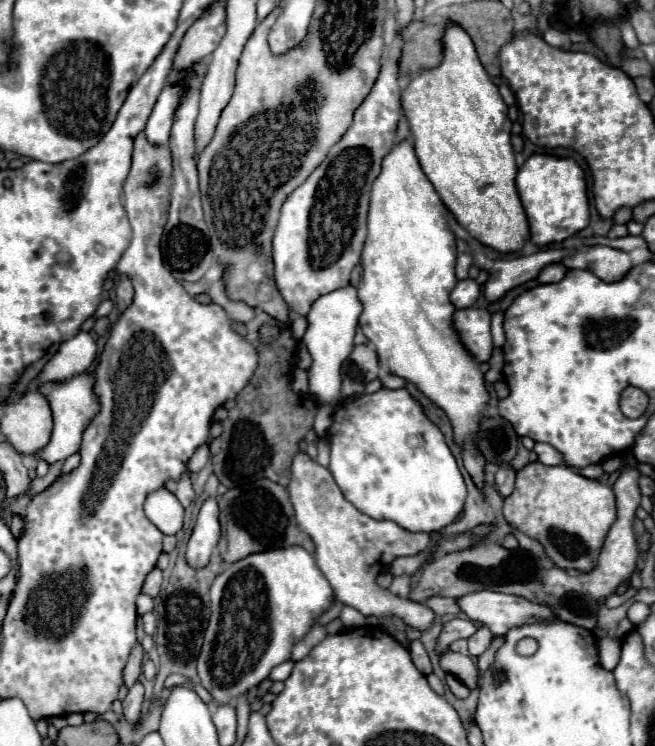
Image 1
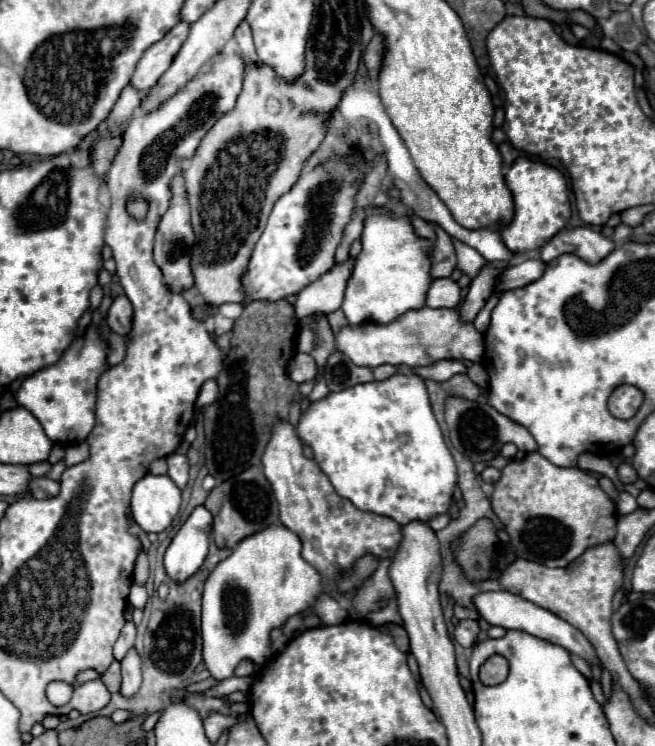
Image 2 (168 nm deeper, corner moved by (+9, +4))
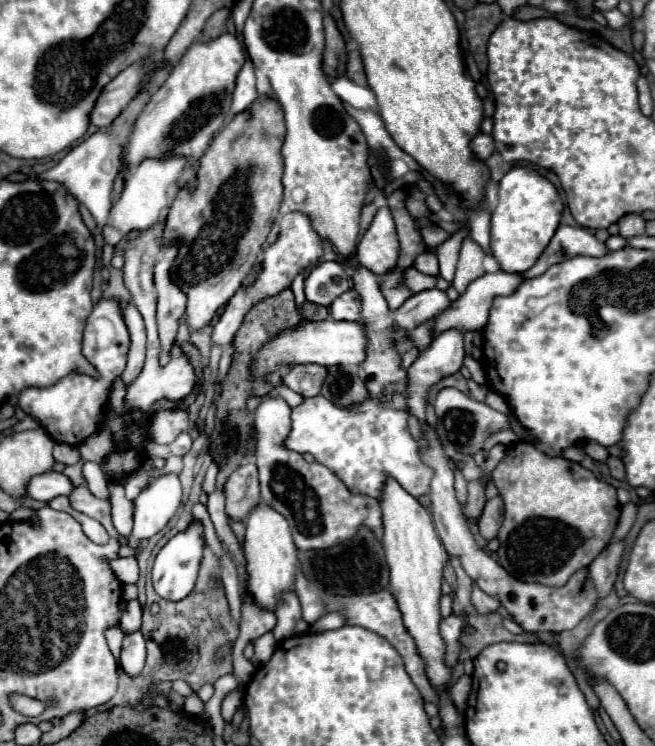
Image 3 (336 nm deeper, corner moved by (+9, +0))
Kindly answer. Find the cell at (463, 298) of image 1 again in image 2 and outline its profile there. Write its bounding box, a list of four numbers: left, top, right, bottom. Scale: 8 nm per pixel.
[426,278,460,308]

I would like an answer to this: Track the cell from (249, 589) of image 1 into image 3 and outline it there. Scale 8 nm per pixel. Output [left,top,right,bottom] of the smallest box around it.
[244,504,298,610]

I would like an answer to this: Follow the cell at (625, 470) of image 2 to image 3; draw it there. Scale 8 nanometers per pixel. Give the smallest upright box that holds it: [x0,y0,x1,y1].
[606,456,624,480]

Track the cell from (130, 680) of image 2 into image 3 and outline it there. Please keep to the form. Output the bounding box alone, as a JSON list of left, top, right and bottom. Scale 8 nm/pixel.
[120,630,146,676]

